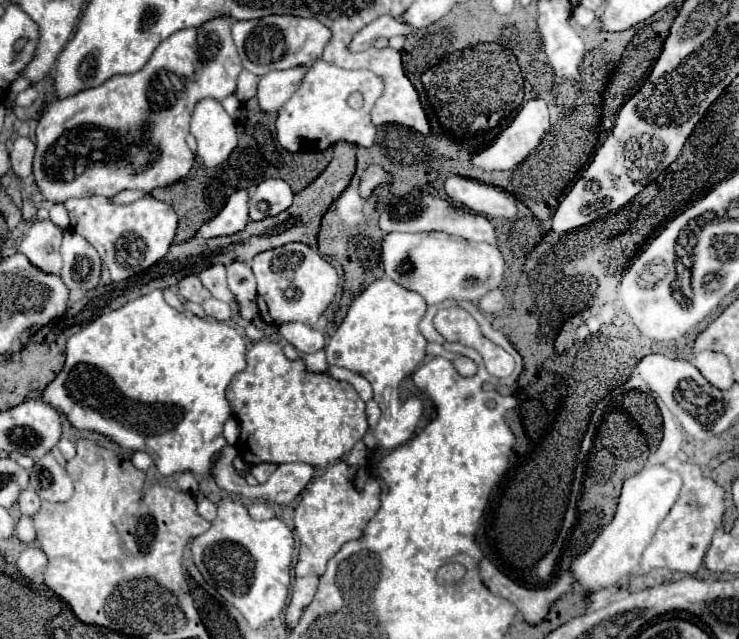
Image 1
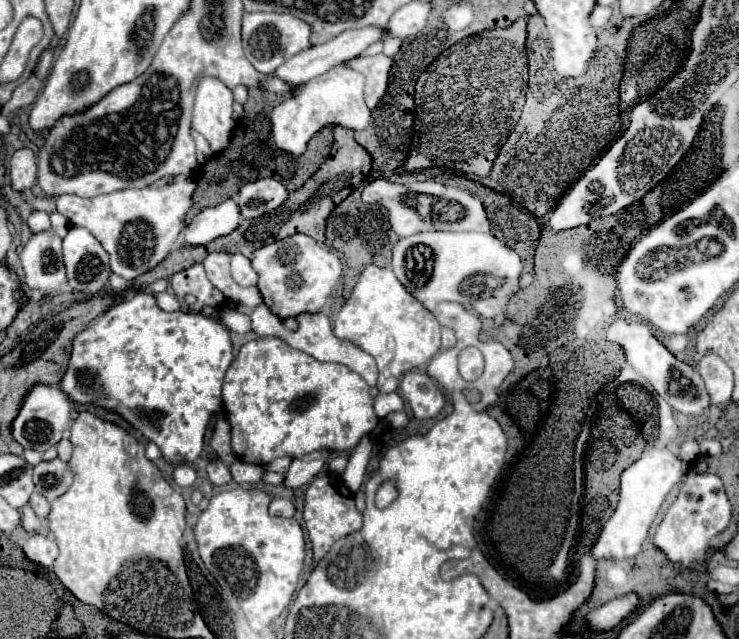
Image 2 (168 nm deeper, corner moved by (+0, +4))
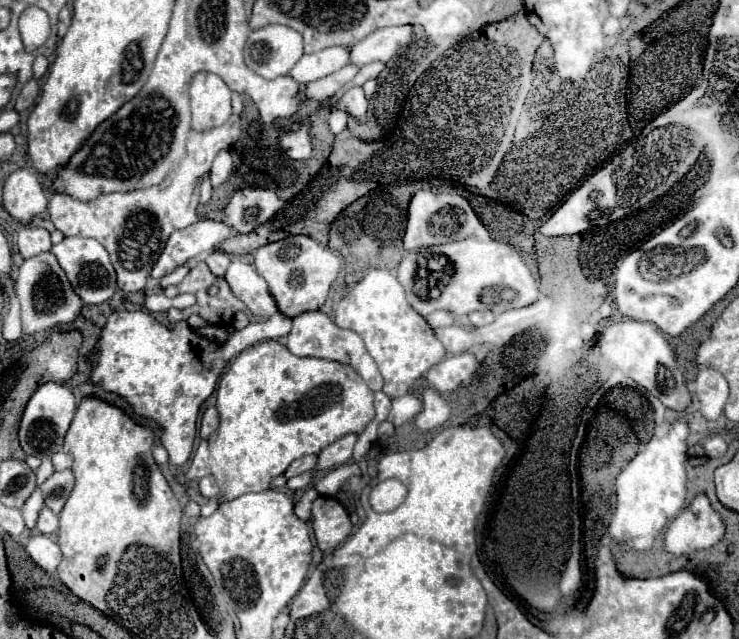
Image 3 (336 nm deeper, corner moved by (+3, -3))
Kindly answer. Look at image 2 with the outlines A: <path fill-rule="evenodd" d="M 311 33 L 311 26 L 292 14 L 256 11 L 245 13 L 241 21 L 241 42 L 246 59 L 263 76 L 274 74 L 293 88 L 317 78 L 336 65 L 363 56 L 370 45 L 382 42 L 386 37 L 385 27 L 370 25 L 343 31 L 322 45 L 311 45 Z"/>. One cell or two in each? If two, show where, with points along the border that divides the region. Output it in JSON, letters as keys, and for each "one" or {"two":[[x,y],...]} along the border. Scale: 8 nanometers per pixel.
{"A":{"two":[[311,46],[288,57],[274,73]]}}

